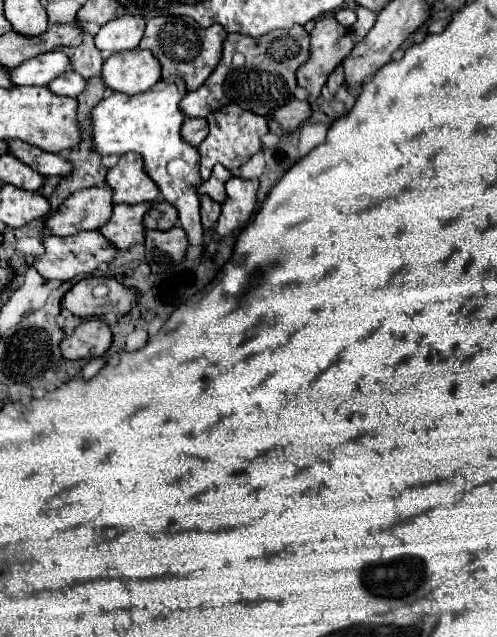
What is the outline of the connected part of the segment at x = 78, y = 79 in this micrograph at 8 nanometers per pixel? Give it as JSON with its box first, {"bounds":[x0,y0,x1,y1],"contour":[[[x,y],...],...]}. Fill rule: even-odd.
{"bounds":[50,70,86,98],"contour":[[[70,70],[70,72],[66,72],[66,76],[58,76],[58,80],[54,80],[54,84],[50,84],[50,90],[54,94],[76,98],[78,94],[82,94],[86,90],[86,80],[78,72]]]}

